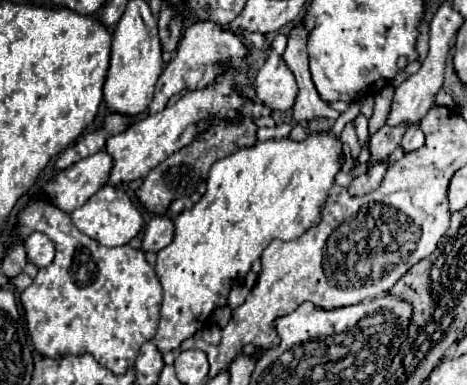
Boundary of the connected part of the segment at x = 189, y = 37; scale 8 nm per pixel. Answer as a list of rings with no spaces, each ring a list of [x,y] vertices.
[[[194,22],[192,26],[186,28],[180,44],[178,44],[178,50],[176,50],[176,58],[172,58],[168,62],[168,66],[164,68],[162,76],[158,78],[158,84],[156,84],[156,94],[154,94],[154,100],[150,102],[148,106],[148,114],[158,114],[164,110],[164,100],[170,100],[172,94],[178,94],[180,90],[186,90],[190,88],[184,80],[186,72],[190,70],[204,70],[202,74],[202,80],[192,86],[192,88],[206,88],[214,76],[218,72],[222,72],[222,66],[218,62],[230,62],[232,68],[242,68],[246,64],[246,56],[248,56],[248,48],[242,44],[242,40],[238,36],[234,36],[232,32],[226,32],[222,26],[218,24],[212,24],[212,22]]]

